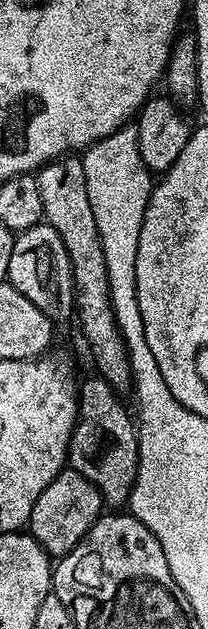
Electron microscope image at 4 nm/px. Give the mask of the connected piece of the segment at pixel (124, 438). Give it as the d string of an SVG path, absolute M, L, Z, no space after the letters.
M91 375L81 382L78 394L78 422L70 436L69 468L75 469L100 491L103 502L122 507L129 502L138 470L138 430L135 418L122 406L119 394L103 377Z

